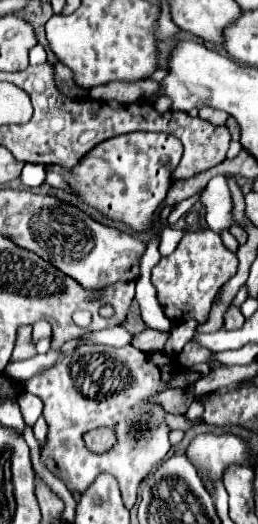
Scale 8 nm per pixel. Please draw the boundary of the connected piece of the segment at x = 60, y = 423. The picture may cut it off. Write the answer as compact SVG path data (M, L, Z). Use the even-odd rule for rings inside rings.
M85 344L85 346L79 346L77 350L73 350L69 356L61 358L61 360L59 360L55 366L51 366L49 370L41 372L39 376L29 378L29 382L27 382L27 392L35 394L35 396L39 396L39 398L43 400L43 404L45 404L45 406L43 406L43 418L47 420L47 426L49 426L45 446L41 448L41 464L45 464L49 472L51 472L51 468L55 468L55 476L57 476L59 480L79 480L79 484L89 484L91 480L95 480L95 476L97 476L99 472L109 472L109 474L113 474L113 476L119 480L119 488L121 488L121 496L123 496L125 508L133 508L133 504L135 504L135 500L137 500L137 488L139 488L139 484L143 482L143 478L145 478L147 474L153 472L155 466L159 466L159 464L163 462L163 458L165 458L167 452L171 450L171 442L169 442L169 432L171 432L171 430L169 430L169 426L167 426L167 422L165 422L165 414L167 414L167 412L165 412L157 402L153 402L153 396L157 396L157 394L169 390L169 380L173 380L177 374L183 374L183 372L185 372L185 370L183 370L171 356L167 356L167 354L163 354L163 352L143 354L143 352L137 350L135 346L109 348L109 346L99 346L99 344ZM93 428L113 428L113 432L115 432L115 436L117 436L117 442L115 442L115 446L113 446L109 452L105 452L105 454L93 454L93 452L89 452L89 450L85 448L85 444L83 444L83 434L85 434L87 430L93 430Z

